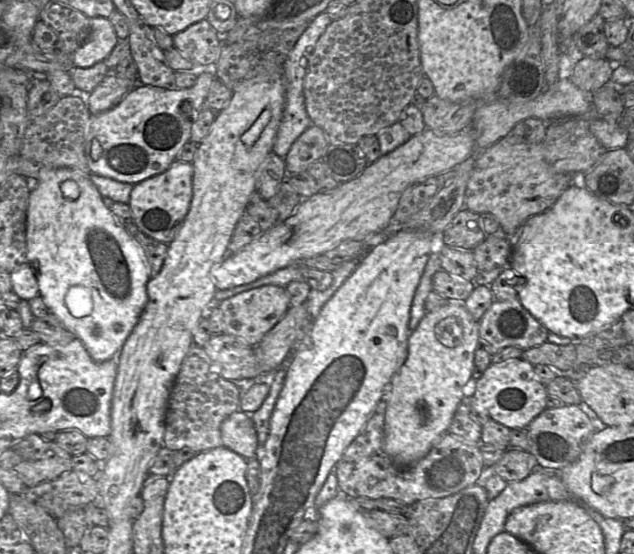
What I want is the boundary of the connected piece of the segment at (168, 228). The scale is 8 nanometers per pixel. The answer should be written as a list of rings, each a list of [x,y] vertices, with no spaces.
[[[174,161],[164,172],[134,184],[129,206],[134,223],[147,236],[170,244],[180,230],[193,196],[193,163]]]

